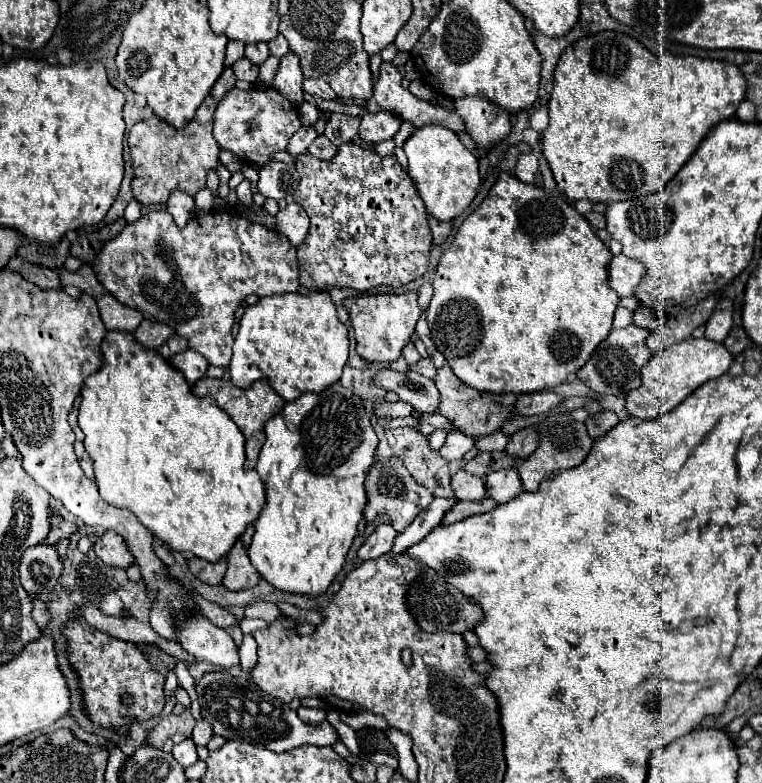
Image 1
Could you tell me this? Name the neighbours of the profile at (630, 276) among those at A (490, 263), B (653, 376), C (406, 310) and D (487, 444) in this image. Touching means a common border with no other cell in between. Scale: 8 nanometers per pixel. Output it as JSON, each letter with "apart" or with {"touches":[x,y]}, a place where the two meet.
{"A":{"touches":[608,279]},"B":"apart","C":"apart","D":"apart"}

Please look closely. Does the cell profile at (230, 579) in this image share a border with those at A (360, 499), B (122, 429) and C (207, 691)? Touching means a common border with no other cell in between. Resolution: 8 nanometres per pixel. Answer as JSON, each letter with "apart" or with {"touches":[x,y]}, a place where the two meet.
{"A":{"touches":[253,564]},"B":{"touches":[232,546]},"C":"apart"}

